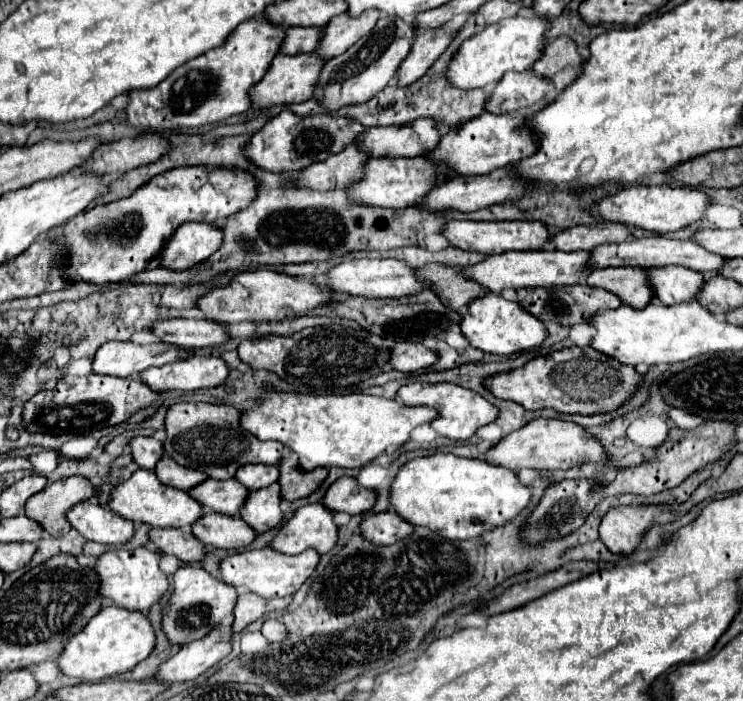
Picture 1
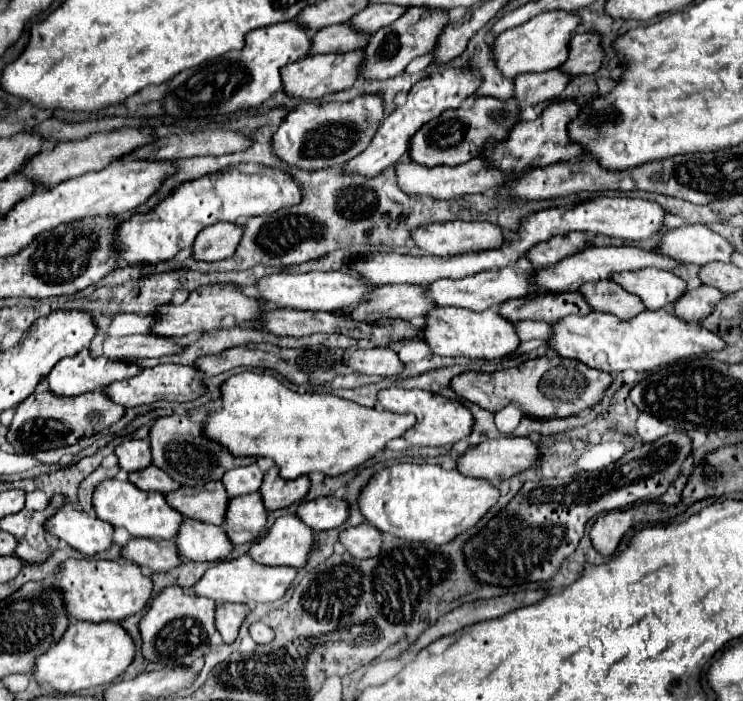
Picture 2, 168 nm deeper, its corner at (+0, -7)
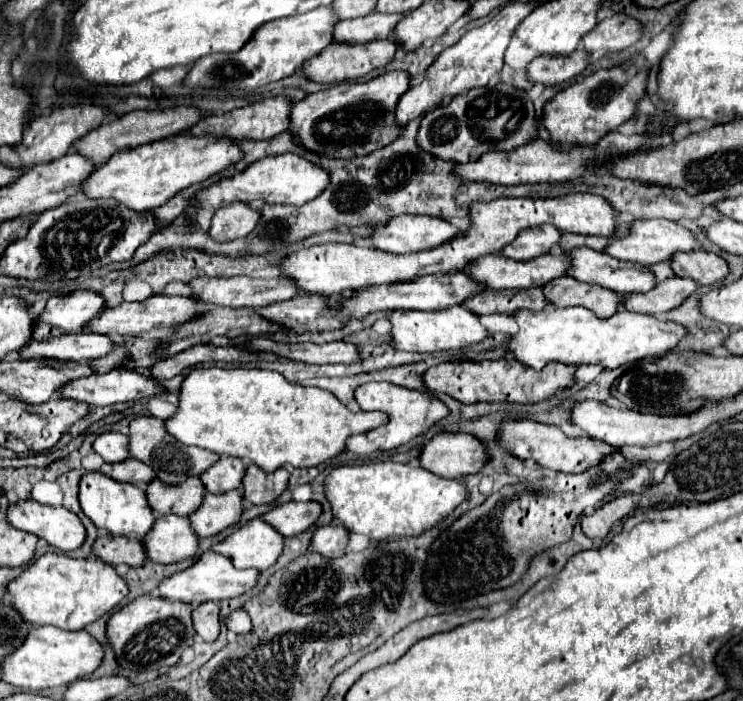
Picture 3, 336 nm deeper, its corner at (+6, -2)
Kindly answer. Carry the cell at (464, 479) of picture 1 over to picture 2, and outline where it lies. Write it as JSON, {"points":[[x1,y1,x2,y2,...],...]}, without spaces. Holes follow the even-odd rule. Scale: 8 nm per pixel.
{"points":[[394,464,384,470,378,470,372,474,368,484,362,488,358,496,358,506,368,524,378,528,382,534,392,534,396,538,408,540,408,542,434,542,434,544,446,544,454,540,460,532,472,528,496,502,500,492,488,484,486,480,468,478,458,474,458,470,444,470,440,466,432,464]]}

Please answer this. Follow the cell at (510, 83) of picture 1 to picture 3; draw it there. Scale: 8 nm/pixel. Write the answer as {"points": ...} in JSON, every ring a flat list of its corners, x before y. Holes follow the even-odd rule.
{"points":[[574,51,570,55,560,55,560,57,548,57,540,55,532,59,526,67,528,81,532,83,542,83,542,85,562,85,572,81,576,75,580,75,588,65,588,53,584,51]]}

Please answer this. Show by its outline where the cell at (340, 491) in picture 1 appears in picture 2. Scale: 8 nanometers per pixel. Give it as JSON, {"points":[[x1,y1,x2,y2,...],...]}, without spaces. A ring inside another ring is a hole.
{"points":[[322,496,310,502,302,502,296,510,296,516,314,532,332,530,346,522,348,504,334,496]]}

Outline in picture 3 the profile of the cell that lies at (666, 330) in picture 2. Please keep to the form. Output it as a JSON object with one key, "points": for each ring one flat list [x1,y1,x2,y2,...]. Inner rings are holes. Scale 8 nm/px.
{"points":[[556,307,544,311,522,309,522,313,516,313,514,317,518,319,520,331,506,343,506,347,518,361,536,371,540,371,548,361,560,361,566,365,596,363,606,369,616,369,646,357,666,355,688,335,688,329,680,323,662,321,654,315,642,315,626,309,620,309,608,319,598,319,590,309,582,307]]}

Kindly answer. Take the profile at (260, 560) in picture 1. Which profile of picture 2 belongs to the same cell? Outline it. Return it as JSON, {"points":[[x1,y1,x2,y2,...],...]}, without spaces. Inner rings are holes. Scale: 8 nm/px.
{"points":[[238,556,234,560,224,560,212,564,204,576,192,586,196,596,212,598,214,602,240,602,240,604,258,604,258,602,274,602,284,596,290,582,296,576,296,568,290,566,262,566,256,564,250,556]]}

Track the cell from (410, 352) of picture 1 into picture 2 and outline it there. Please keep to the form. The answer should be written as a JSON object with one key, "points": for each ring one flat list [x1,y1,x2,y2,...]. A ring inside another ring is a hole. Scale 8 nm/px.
{"points":[[390,348,352,350,346,354,346,366,354,372,376,376,398,376,404,368,398,354,392,352]]}

